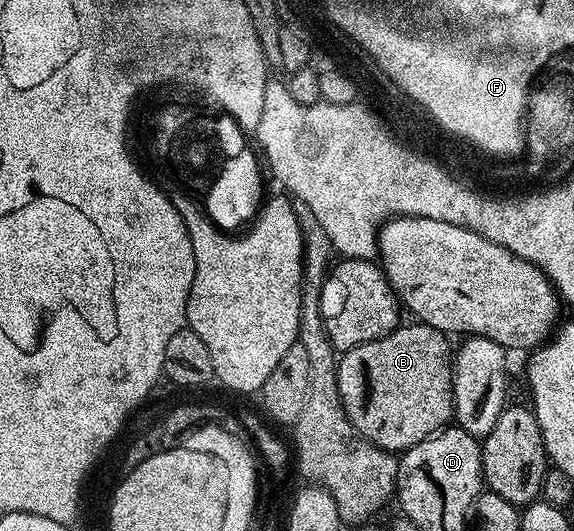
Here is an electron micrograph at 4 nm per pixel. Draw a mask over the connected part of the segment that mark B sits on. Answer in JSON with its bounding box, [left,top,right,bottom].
[337,321,454,453]

